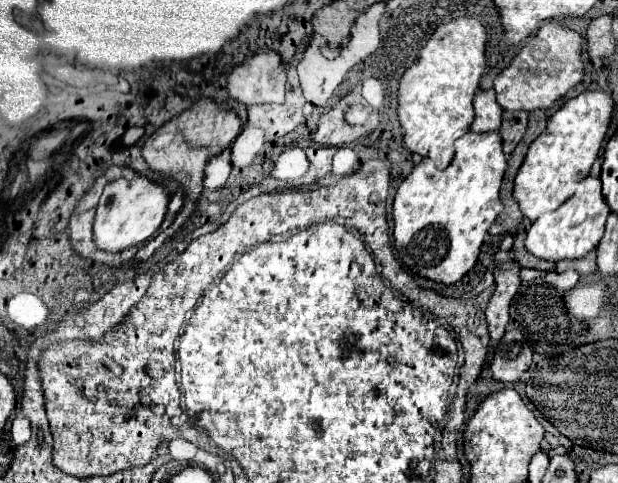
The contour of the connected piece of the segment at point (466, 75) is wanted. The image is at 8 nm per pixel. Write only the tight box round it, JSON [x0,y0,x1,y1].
[399,18,487,170]

